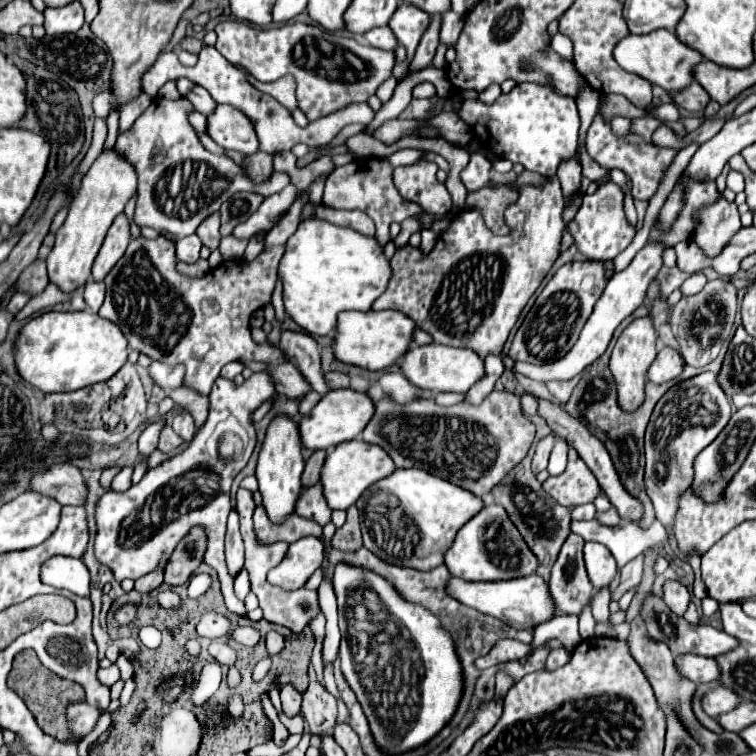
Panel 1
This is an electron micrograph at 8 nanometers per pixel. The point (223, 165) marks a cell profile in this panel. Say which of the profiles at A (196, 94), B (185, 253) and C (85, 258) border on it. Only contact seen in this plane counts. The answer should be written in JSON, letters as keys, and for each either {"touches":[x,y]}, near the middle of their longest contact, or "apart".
{"A":{"touches":[189,101]},"B":{"touches":[185,236]},"C":{"touches":[130,164]}}

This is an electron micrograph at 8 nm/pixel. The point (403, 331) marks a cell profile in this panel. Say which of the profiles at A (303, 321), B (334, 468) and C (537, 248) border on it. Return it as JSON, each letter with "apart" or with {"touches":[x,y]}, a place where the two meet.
{"A":{"touches":[347,310]},"B":"apart","C":{"touches":[399,311]}}

